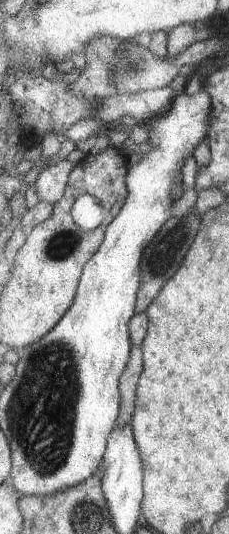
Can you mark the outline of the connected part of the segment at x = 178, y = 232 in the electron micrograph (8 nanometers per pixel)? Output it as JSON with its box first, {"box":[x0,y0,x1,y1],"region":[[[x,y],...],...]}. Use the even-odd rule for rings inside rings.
{"box":[137,212,202,313],"region":[[[190,212],[185,217],[172,217],[164,227],[162,232],[154,239],[149,249],[146,249],[144,259],[142,259],[142,288],[138,295],[137,313],[146,313],[157,300],[164,288],[168,283],[168,279],[172,279],[174,275],[178,275],[182,263],[188,257],[188,251],[192,249],[194,241],[198,233],[200,233],[200,225],[202,225],[202,218],[198,213]]]}

